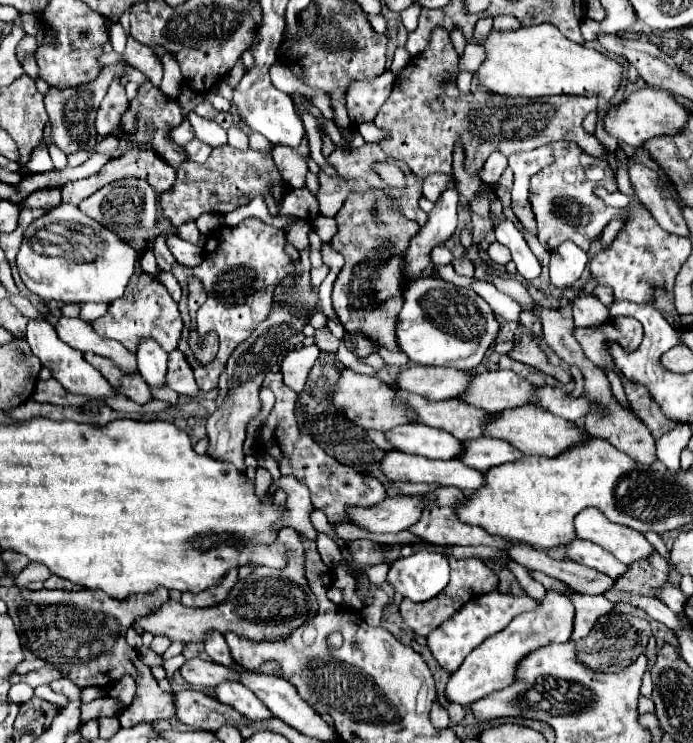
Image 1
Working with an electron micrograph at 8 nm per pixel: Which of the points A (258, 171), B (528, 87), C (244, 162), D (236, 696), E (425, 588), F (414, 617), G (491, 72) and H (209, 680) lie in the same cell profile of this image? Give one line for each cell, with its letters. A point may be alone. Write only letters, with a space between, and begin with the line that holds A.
A C
B G
D
E
F
H

